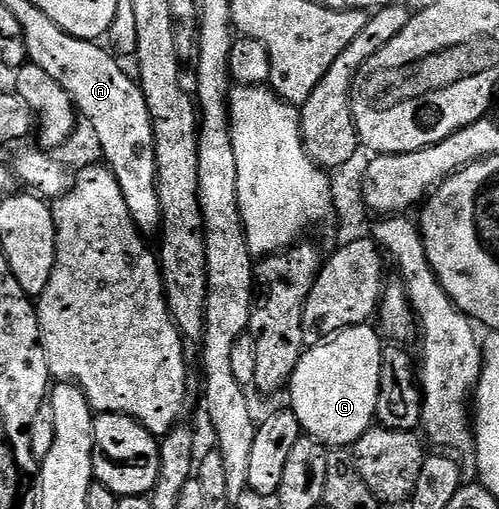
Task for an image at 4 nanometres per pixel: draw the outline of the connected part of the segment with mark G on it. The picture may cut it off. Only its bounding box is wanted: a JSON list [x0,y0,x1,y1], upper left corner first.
[288,323,384,447]

